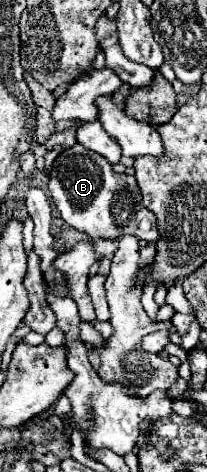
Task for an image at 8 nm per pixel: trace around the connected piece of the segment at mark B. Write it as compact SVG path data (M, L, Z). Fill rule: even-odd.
M80 145L64 149L50 167L48 189L62 219L74 229L84 231L88 237L108 239L130 233L148 243L160 239L156 217L140 203L136 179L126 173L116 173L112 165L94 151Z

